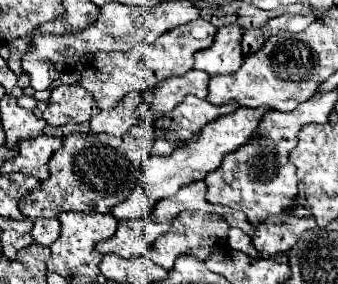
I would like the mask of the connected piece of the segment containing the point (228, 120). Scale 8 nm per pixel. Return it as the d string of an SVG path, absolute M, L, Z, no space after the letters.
M238 108L232 114L224 114L220 118L216 118L214 122L206 124L198 136L194 136L188 144L180 146L178 150L174 150L168 156L150 156L144 164L142 176L136 184L136 188L130 192L130 196L116 204L114 208L110 208L110 214L119 221L122 220L144 220L146 216L150 216L154 212L156 202L164 200L164 198L174 198L178 188L196 182L196 180L204 180L208 172L214 172L224 154L234 152L238 146L246 144L252 140L252 136L258 132L258 124L264 116L268 108Z

